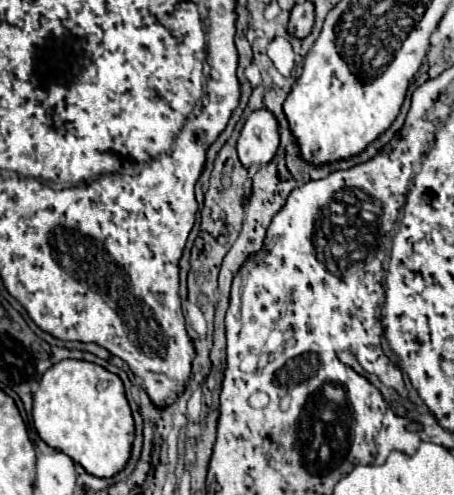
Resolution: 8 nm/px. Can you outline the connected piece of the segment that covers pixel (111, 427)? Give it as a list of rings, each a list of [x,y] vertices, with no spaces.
[[[62,360],[46,370],[32,398],[34,426],[48,446],[68,454],[98,478],[112,478],[126,466],[134,442],[134,420],[124,384],[116,374],[92,362]]]

